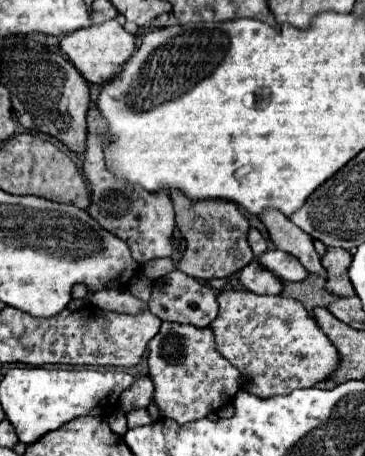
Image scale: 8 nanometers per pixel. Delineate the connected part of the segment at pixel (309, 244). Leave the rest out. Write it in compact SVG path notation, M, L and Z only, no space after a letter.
M269 209L259 217L265 223L269 237L277 249L283 249L285 253L297 257L301 261L301 265L307 269L307 273L311 273L311 275L325 273L325 269L321 267L319 255L313 249L313 239L305 231L301 231L297 225L293 225L289 221L289 217L285 217L283 213L279 213L275 209Z

